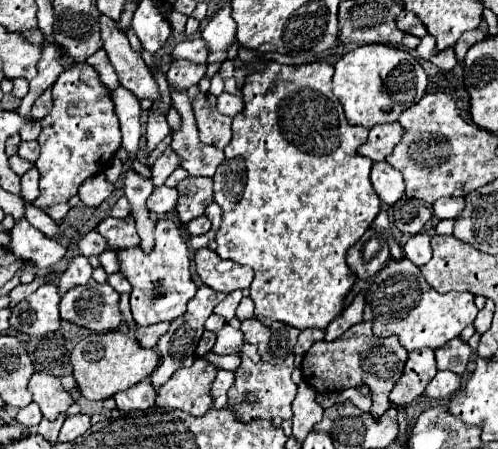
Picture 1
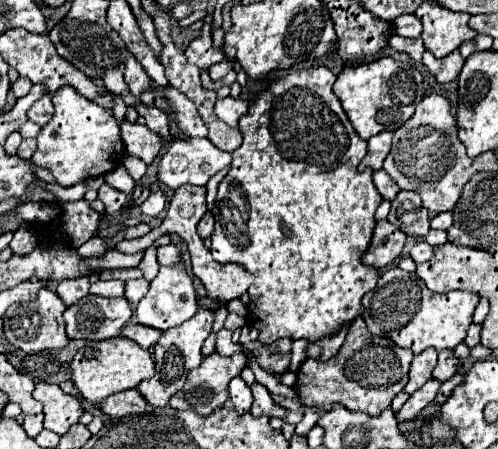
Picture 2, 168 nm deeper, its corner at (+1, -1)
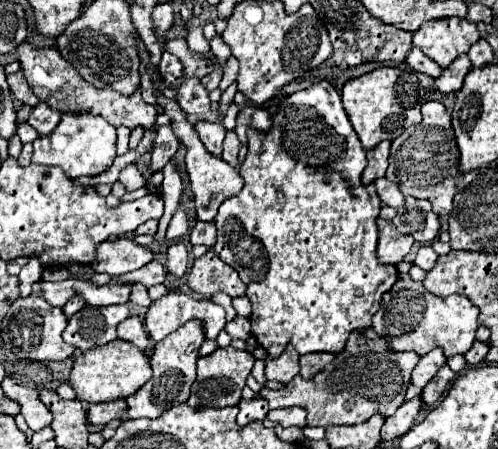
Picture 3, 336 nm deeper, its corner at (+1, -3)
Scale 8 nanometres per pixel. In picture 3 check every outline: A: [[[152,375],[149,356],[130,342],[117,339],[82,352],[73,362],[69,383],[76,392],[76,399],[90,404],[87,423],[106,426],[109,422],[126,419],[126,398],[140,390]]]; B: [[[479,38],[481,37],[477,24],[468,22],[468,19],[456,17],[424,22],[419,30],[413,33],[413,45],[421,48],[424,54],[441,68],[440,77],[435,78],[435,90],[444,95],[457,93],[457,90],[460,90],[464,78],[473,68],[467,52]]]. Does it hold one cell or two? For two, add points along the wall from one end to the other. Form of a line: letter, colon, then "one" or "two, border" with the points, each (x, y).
A: two, border (125, 399), (121, 397), (90, 405)
B: two, border (466, 53), (462, 53), (446, 68), (441, 69)

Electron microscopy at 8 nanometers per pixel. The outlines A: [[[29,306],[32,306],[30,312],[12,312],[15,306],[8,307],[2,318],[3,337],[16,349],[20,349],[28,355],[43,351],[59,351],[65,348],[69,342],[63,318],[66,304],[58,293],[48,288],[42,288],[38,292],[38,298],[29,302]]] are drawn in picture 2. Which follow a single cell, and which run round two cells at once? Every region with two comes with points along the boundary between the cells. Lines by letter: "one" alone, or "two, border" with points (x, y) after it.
A: one

